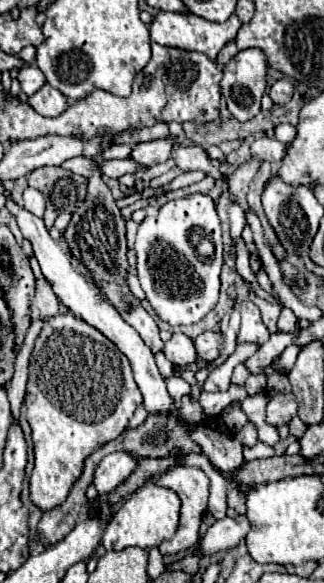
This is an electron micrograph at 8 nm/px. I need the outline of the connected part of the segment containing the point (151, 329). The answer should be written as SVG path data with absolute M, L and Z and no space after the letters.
M114 145L114 149L106 149L106 153L102 153L102 157L72 157L62 163L62 169L68 169L76 175L86 177L86 183L88 183L86 201L82 201L82 205L78 205L78 209L72 213L68 227L62 231L62 237L66 243L66 253L74 255L80 261L80 265L88 269L88 273L94 279L100 293L110 301L110 305L114 305L114 309L120 313L120 317L130 327L134 327L140 333L142 341L156 353L162 349L158 325L146 313L146 309L140 305L140 299L132 295L132 291L126 283L126 279L128 279L126 221L120 213L120 207L116 205L116 199L112 197L108 185L102 181L102 171L100 171L100 161L108 161L114 157L130 157L130 149L134 149L134 145Z

